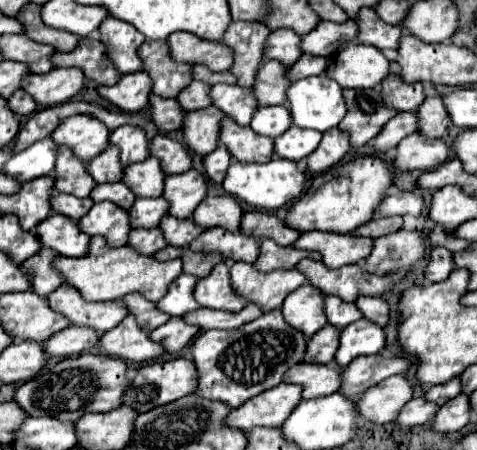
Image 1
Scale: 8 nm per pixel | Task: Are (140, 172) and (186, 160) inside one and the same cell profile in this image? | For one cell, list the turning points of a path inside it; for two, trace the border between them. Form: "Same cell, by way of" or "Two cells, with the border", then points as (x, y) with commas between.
Two cells, with the border (151, 156), (154, 156), (155, 158), (158, 158), (160, 160), (160, 167), (167, 176)

